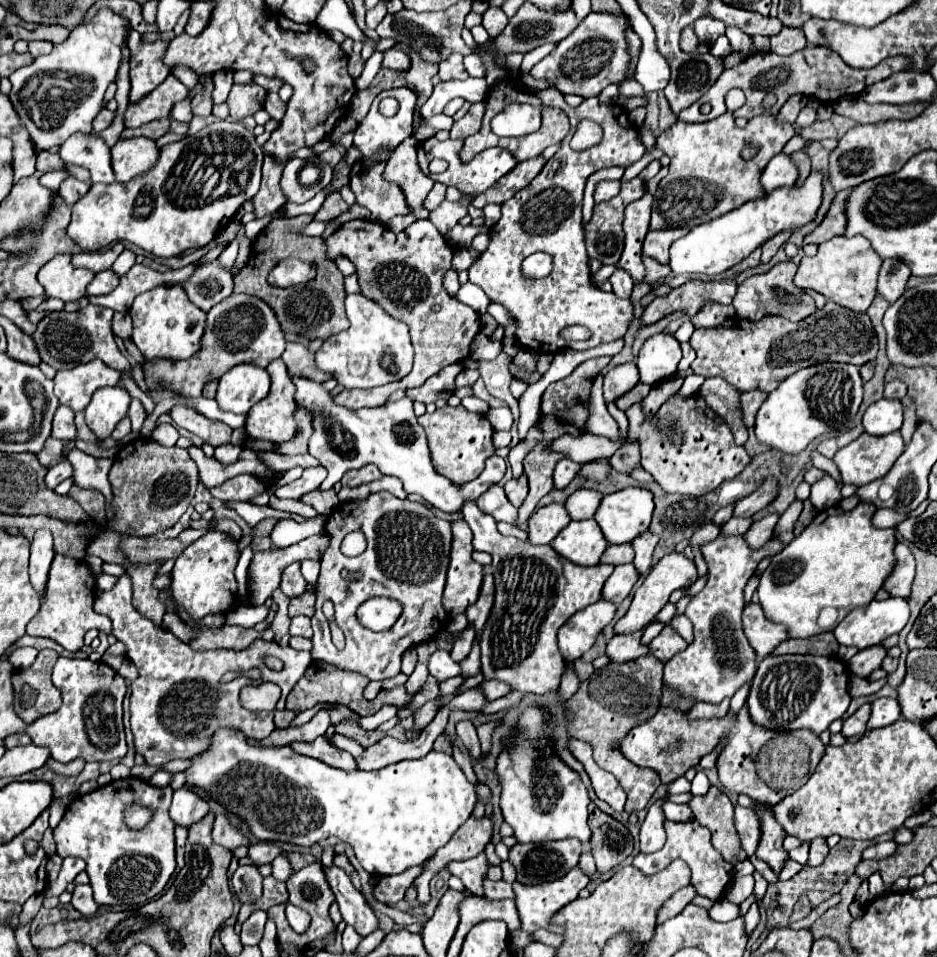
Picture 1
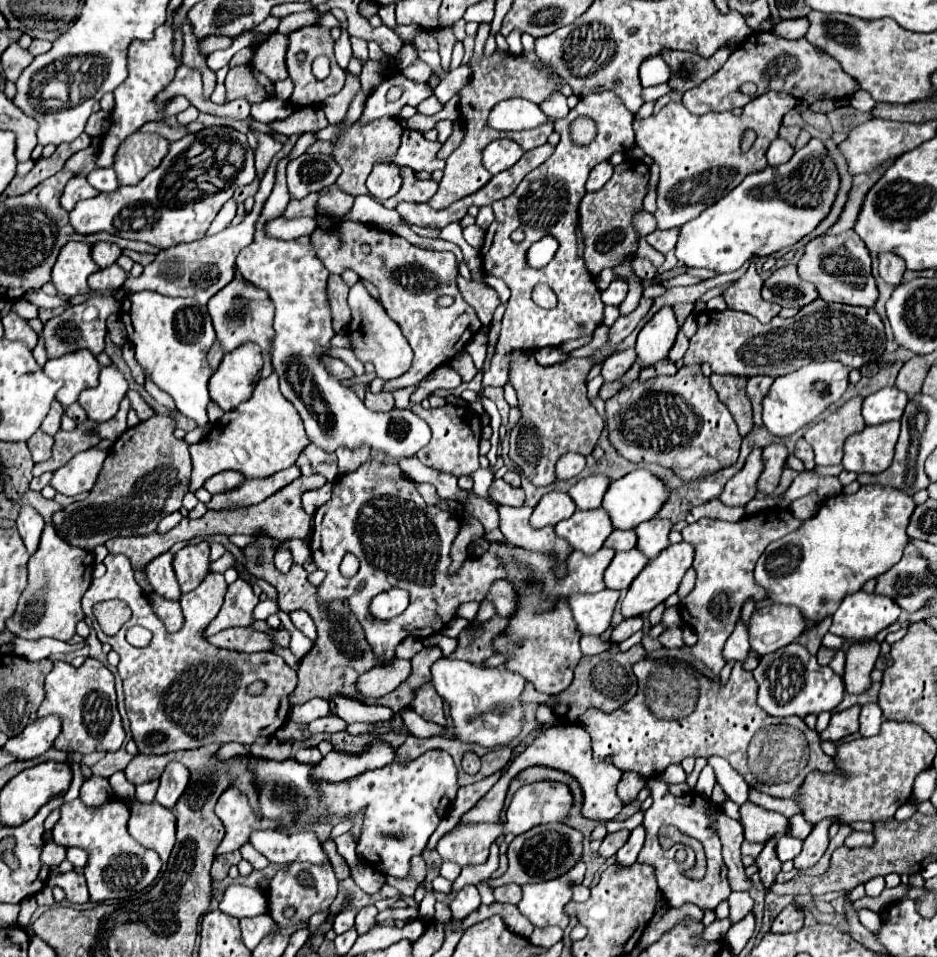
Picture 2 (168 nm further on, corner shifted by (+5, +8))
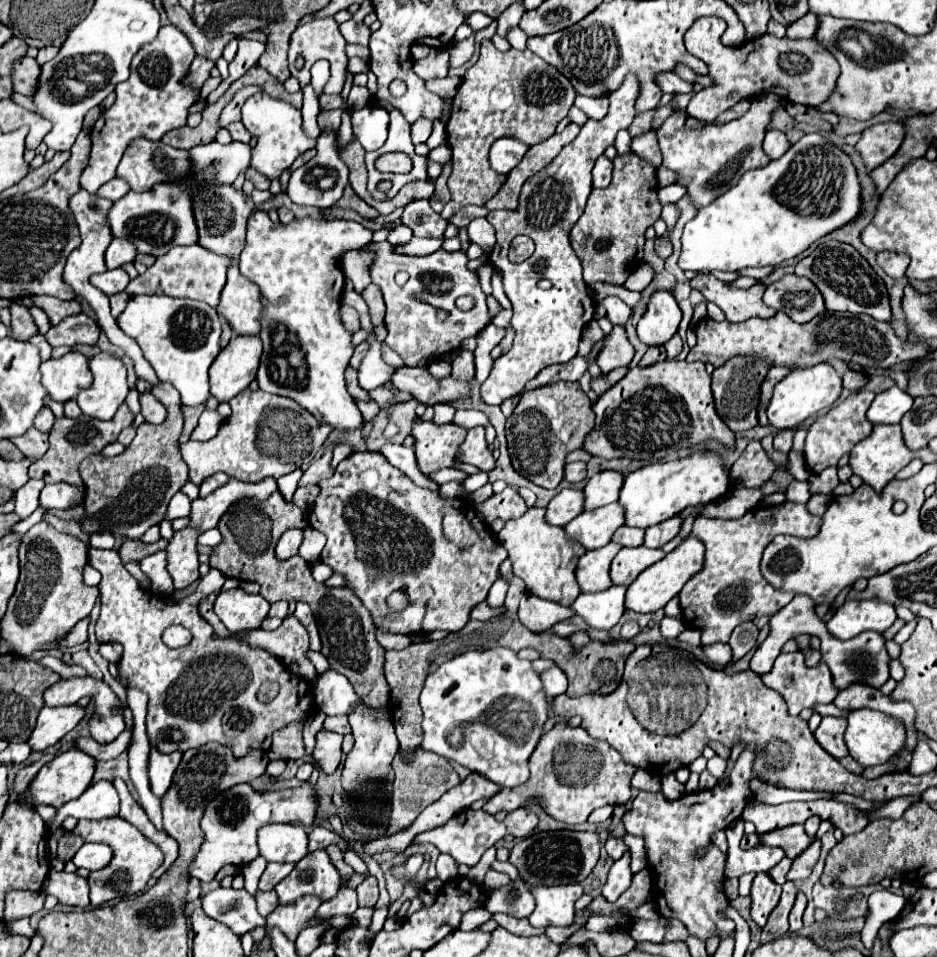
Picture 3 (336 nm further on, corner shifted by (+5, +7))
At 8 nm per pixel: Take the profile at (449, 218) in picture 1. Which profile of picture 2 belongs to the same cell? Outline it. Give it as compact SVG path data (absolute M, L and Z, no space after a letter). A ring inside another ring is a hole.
M480 23L478 33L476 33L476 45L474 45L474 59L470 61L472 67L472 77L468 81L468 85L460 91L460 119L466 125L466 135L460 143L458 149L452 151L452 155L446 159L446 169L444 169L444 177L440 181L440 187L436 191L436 195L428 201L428 205L432 209L446 209L448 205L452 205L454 201L476 193L480 187L483 187L493 177L483 166L482 149L494 141L494 139L506 138L517 142L526 152L530 149L544 145L546 139L550 137L550 133L554 131L550 123L544 123L536 129L528 129L528 131L496 131L490 129L486 119L490 109L508 97L518 97L516 93L522 93L524 99L532 99L534 103L542 103L556 87L548 81L546 73L538 71L532 63L538 61L538 57L534 53L522 53L518 57L510 55L510 53L502 53L502 51L494 51L492 57L488 59L480 59L484 43L488 39L490 33L490 25L488 23Z

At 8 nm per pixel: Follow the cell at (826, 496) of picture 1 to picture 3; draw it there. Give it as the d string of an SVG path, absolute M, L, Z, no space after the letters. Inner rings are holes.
M868 390L852 392L844 402L840 402L838 406L828 410L824 416L818 416L814 420L804 444L804 460L812 474L820 474L824 468L836 466L842 454L848 454L858 440L866 438L872 432L872 422L866 418L866 410L870 408L874 398L876 394Z

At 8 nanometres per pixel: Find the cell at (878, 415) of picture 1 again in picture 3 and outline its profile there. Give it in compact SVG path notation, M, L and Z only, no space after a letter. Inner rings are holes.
M892 386L890 390L880 392L874 398L868 410L868 418L872 424L898 424L902 416L910 410L912 402L914 398L910 394L906 394L898 386Z

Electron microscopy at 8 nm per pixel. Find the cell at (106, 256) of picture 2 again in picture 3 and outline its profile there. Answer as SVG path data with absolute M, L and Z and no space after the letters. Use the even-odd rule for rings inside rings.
M114 238L106 250L106 266L108 268L120 268L126 262L134 262L136 254L138 252L136 252L136 246L132 242Z

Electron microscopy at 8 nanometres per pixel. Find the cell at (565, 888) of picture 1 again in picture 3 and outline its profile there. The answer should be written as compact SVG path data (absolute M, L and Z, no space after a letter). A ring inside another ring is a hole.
M580 884L568 886L534 886L536 910L530 914L530 924L536 928L570 926L574 920L574 902L584 894Z

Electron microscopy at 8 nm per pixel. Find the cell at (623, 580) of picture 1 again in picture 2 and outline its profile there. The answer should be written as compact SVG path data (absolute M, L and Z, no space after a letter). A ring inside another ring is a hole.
M638 549L616 553L604 573L606 587L628 589L630 583L636 579L636 575L646 567L646 563L648 563L648 559Z

